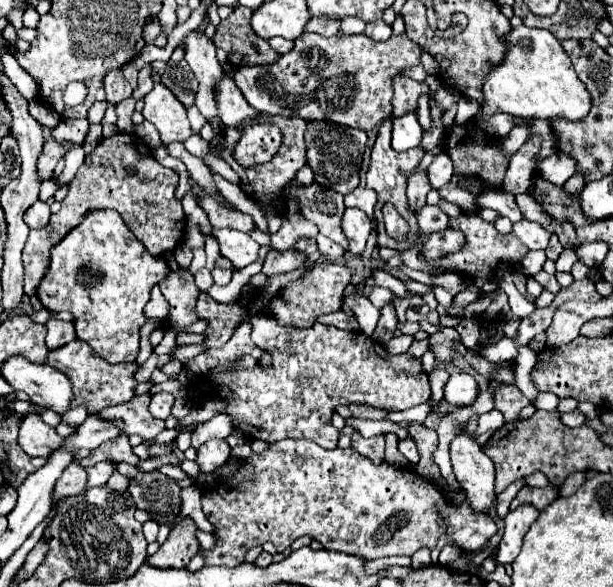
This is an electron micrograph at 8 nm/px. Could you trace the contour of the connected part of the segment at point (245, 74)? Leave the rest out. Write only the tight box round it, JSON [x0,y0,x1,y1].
[233,33,421,131]

